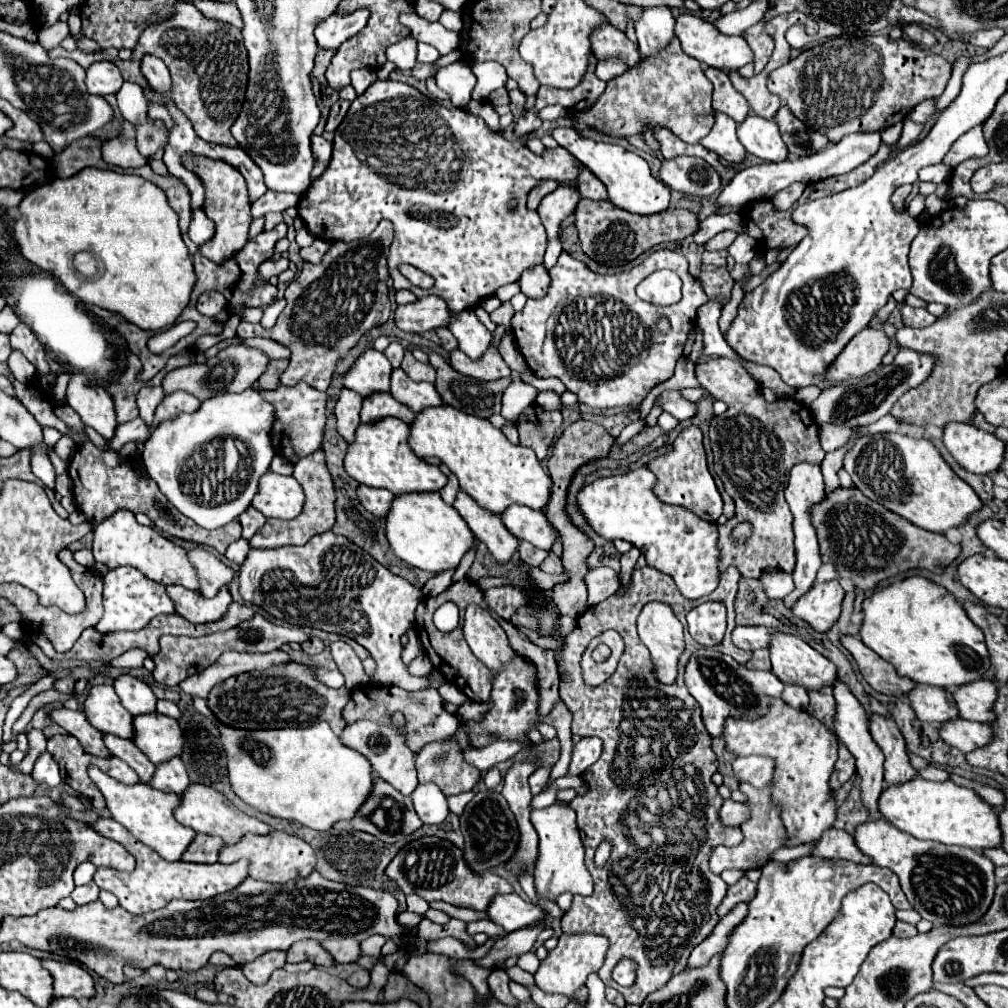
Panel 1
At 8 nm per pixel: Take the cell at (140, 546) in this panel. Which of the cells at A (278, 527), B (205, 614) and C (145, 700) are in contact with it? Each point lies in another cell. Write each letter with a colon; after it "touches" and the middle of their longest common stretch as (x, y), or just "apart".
A: apart
B: touches (182, 586)
C: apart

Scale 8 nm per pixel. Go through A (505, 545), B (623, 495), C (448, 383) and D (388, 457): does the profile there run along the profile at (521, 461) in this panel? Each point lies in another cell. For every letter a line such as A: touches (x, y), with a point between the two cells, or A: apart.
A: touches (477, 502)
B: apart
C: touches (466, 412)
D: touches (409, 446)

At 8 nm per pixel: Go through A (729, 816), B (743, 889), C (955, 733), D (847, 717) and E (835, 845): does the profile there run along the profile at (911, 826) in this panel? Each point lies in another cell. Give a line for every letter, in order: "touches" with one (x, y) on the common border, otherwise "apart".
A: apart
B: apart
C: apart
D: touches (877, 802)
E: apart

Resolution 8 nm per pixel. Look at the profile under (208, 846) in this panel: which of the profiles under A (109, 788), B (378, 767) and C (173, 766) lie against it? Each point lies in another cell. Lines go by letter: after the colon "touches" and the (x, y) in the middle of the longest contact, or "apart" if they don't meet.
A: touches (188, 845)
B: apart
C: apart

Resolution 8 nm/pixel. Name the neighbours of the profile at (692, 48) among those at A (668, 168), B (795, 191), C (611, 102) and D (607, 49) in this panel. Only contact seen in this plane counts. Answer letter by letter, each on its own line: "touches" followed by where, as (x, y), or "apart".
A: apart
B: apart
C: touches (689, 54)
D: apart

